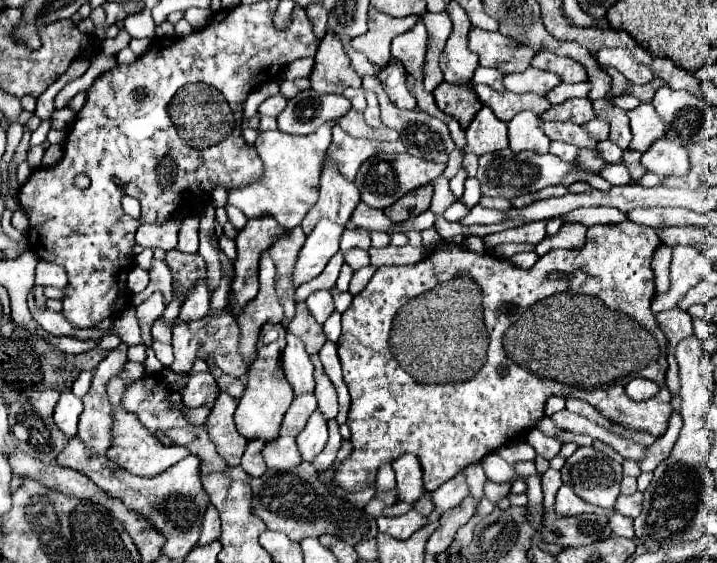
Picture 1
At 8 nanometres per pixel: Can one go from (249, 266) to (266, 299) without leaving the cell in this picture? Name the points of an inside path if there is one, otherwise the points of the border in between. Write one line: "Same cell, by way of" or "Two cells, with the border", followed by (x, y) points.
Two cells, with the border (236, 315), (240, 315), (241, 308), (244, 308), (245, 304), (253, 301), (255, 296), (257, 296), (260, 259), (262, 253), (268, 251)

